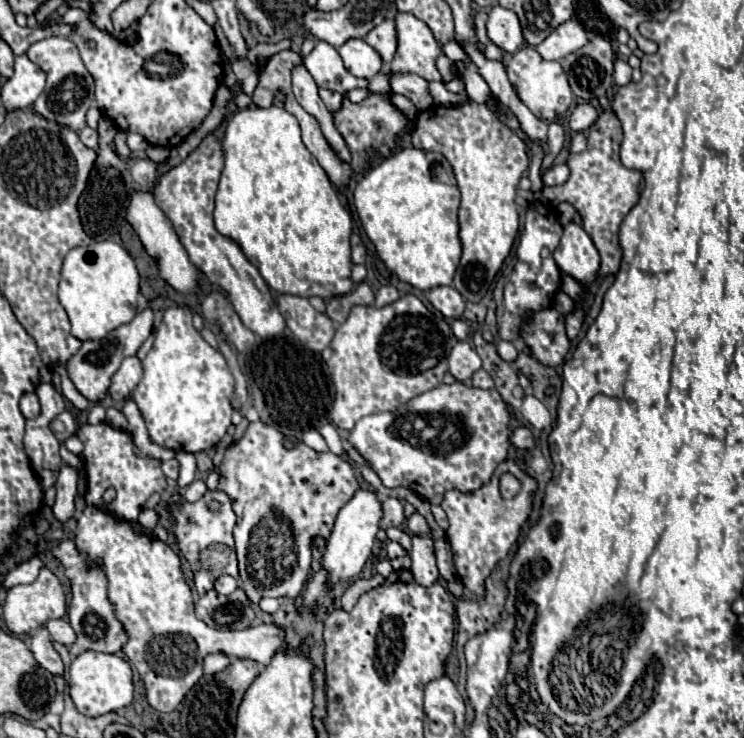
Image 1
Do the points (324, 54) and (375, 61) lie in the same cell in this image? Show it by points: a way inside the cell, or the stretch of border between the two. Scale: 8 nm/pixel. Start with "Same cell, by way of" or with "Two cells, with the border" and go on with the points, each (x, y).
Two cells, with the border (337, 48), (338, 53), (340, 54), (342, 61), (344, 62), (344, 67), (346, 67), (346, 69), (352, 75), (354, 75), (354, 77), (369, 80)

